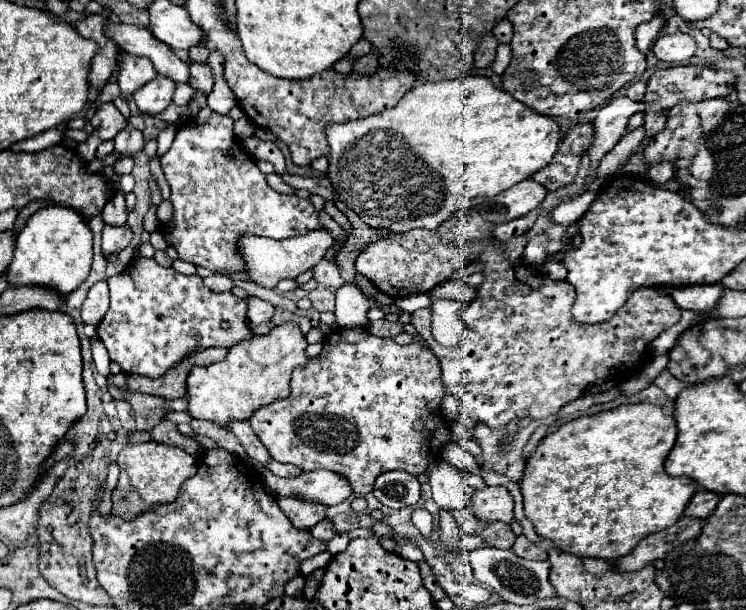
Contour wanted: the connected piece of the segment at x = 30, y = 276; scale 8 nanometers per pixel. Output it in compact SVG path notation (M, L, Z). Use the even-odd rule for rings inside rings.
M44 207L36 211L16 237L16 249L8 267L8 283L50 287L60 297L68 297L88 277L92 263L92 235L88 223L68 207Z

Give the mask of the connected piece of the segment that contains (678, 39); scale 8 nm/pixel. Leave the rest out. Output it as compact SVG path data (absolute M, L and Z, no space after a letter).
M686 33L662 35L656 39L652 53L666 63L686 63L696 53L696 41Z

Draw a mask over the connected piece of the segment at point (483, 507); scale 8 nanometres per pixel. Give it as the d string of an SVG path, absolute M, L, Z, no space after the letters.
M484 487L474 491L470 499L470 513L484 523L506 523L514 521L514 503L506 487Z

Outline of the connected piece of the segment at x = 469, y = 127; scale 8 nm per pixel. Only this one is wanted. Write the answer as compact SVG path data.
M474 75L416 85L392 109L358 121L326 125L326 139L330 147L326 175L336 197L368 227L406 233L412 229L436 229L450 215L472 209L500 191L530 179L552 161L562 135L554 119L530 111L510 93L496 89L488 77Z

